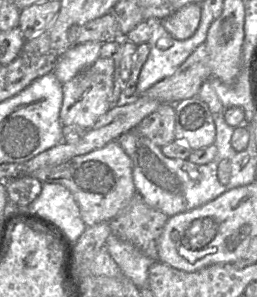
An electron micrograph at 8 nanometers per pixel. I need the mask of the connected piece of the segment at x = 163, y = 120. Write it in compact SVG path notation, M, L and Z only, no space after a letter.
M161 104L156 111L145 117L134 130L158 147L163 147L175 140L174 127L174 105Z

